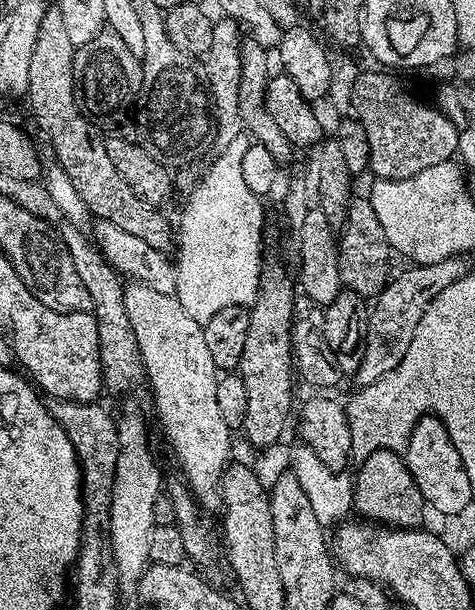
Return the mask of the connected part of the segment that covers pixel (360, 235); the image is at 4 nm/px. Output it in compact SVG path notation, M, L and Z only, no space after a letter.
M353 196L348 205L348 217L339 234L338 244L338 275L341 286L365 299L375 299L388 286L388 268L392 265L394 250L386 239L386 231L382 231L382 223L378 223L378 215L374 215L374 207L367 196Z

